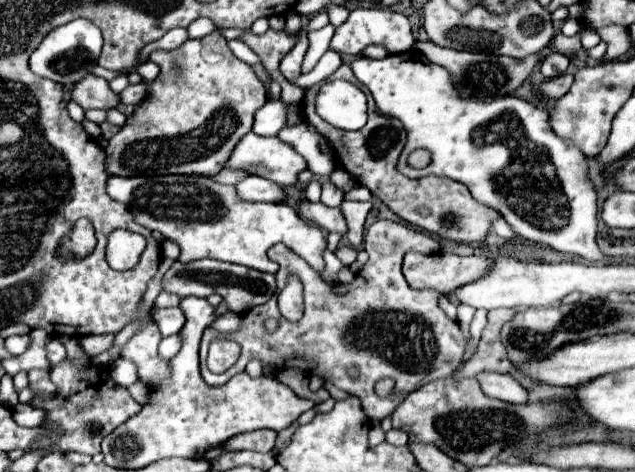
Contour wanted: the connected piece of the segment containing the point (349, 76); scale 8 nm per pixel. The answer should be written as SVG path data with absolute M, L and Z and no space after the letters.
M341 64L341 66L339 66L339 70L337 70L335 74L331 74L331 76L329 76L329 80L335 80L335 78L341 78L341 80L347 80L347 82L353 82L353 84L359 84L359 82L355 80L353 70L351 70L351 66L349 66L349 64Z

